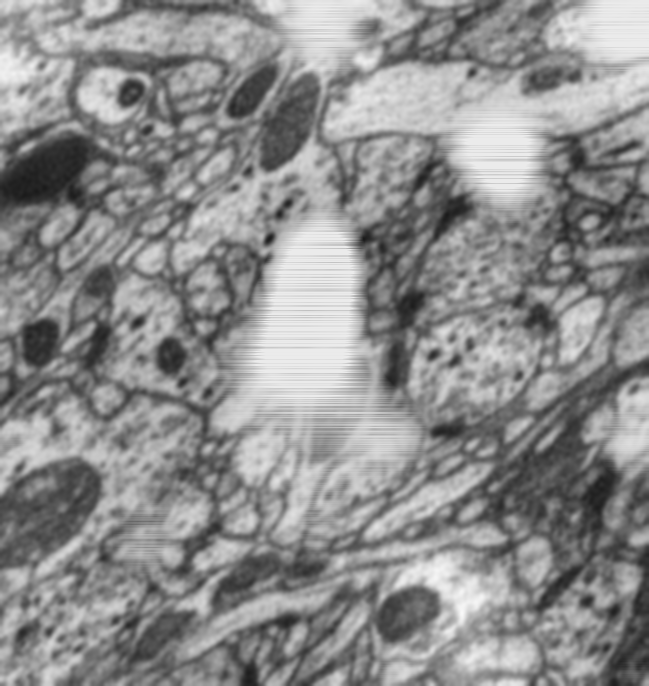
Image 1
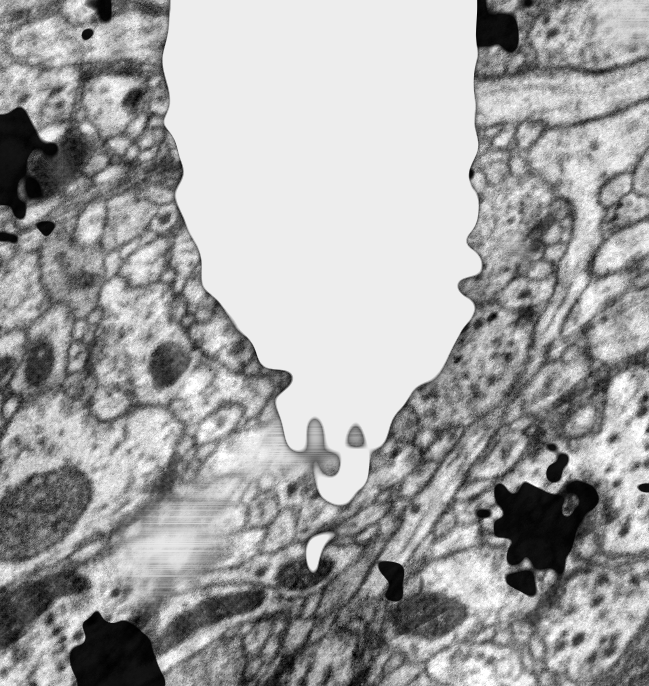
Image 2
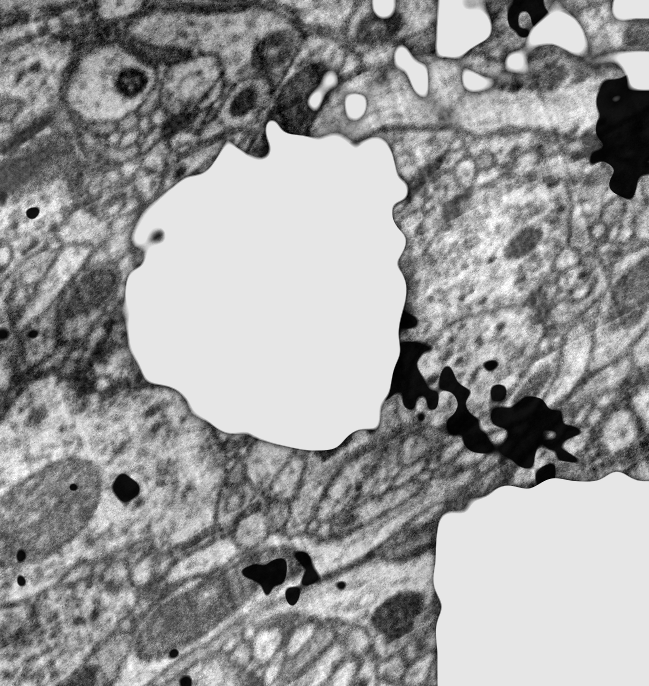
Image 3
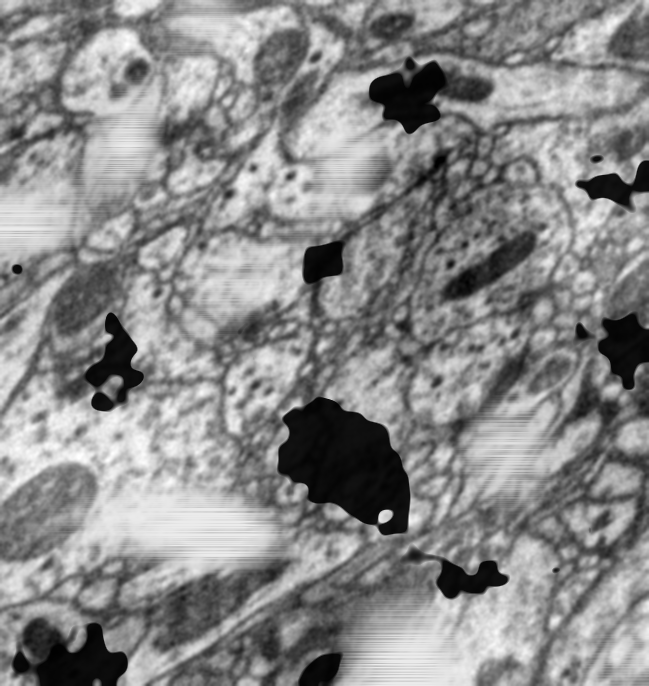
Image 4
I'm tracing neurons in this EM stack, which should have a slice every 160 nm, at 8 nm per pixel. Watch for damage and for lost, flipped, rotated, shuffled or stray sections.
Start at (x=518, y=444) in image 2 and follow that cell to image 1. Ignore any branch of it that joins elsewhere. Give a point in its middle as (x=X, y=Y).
(x=436, y=494)

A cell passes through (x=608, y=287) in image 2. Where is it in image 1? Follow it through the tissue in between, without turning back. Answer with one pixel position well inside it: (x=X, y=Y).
(x=577, y=326)

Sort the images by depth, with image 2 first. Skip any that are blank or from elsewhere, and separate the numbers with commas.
2, 1, 3, 4

